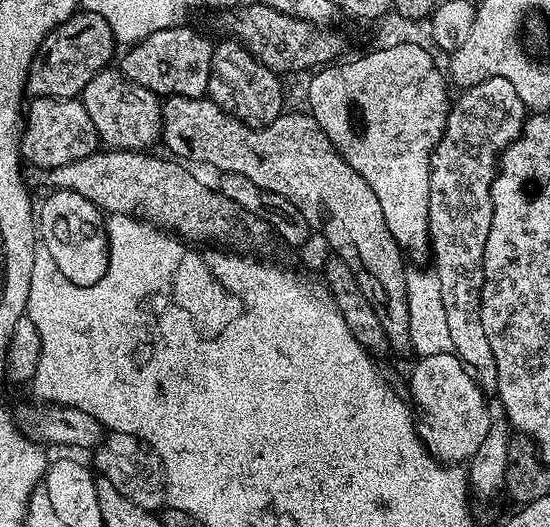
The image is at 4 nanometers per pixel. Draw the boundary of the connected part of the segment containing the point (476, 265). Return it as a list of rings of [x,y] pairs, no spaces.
[[[487,76],[478,84],[461,93],[453,101],[446,119],[446,129],[430,159],[428,178],[428,226],[430,227],[430,252],[434,264],[432,270],[440,282],[440,298],[444,298],[444,315],[448,322],[448,334],[452,334],[453,353],[470,369],[478,387],[490,394],[498,387],[496,362],[488,338],[484,338],[484,326],[480,322],[480,298],[484,278],[484,242],[488,242],[488,230],[492,226],[492,198],[490,187],[498,172],[502,151],[516,139],[526,125],[528,110],[520,102],[520,94],[508,82],[508,78]]]

